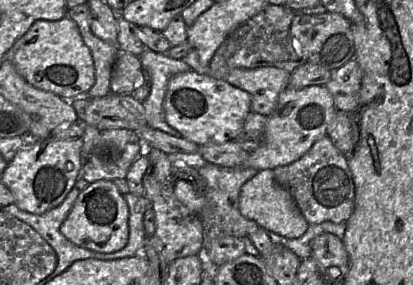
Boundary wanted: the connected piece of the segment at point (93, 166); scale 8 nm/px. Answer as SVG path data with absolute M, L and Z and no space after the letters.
M129 129L104 130L94 145L80 177L88 183L125 178L129 168L142 154L143 143Z

